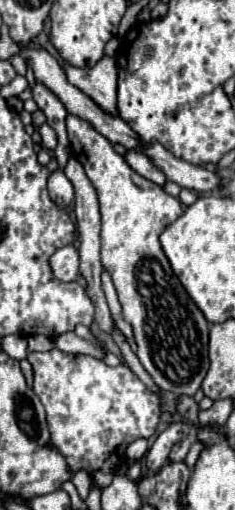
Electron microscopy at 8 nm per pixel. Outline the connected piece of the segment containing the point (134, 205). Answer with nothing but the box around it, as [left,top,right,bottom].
[66,114,210,396]

